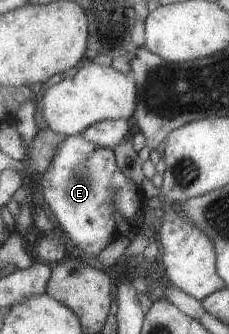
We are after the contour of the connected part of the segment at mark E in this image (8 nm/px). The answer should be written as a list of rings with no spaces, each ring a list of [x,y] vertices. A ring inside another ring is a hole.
[[[80,134],[64,136],[59,142],[49,167],[41,174],[37,188],[60,228],[84,259],[97,256],[101,249],[119,236],[113,213],[120,213],[129,221],[141,209],[144,197],[135,183],[117,168],[112,149],[94,146]]]

